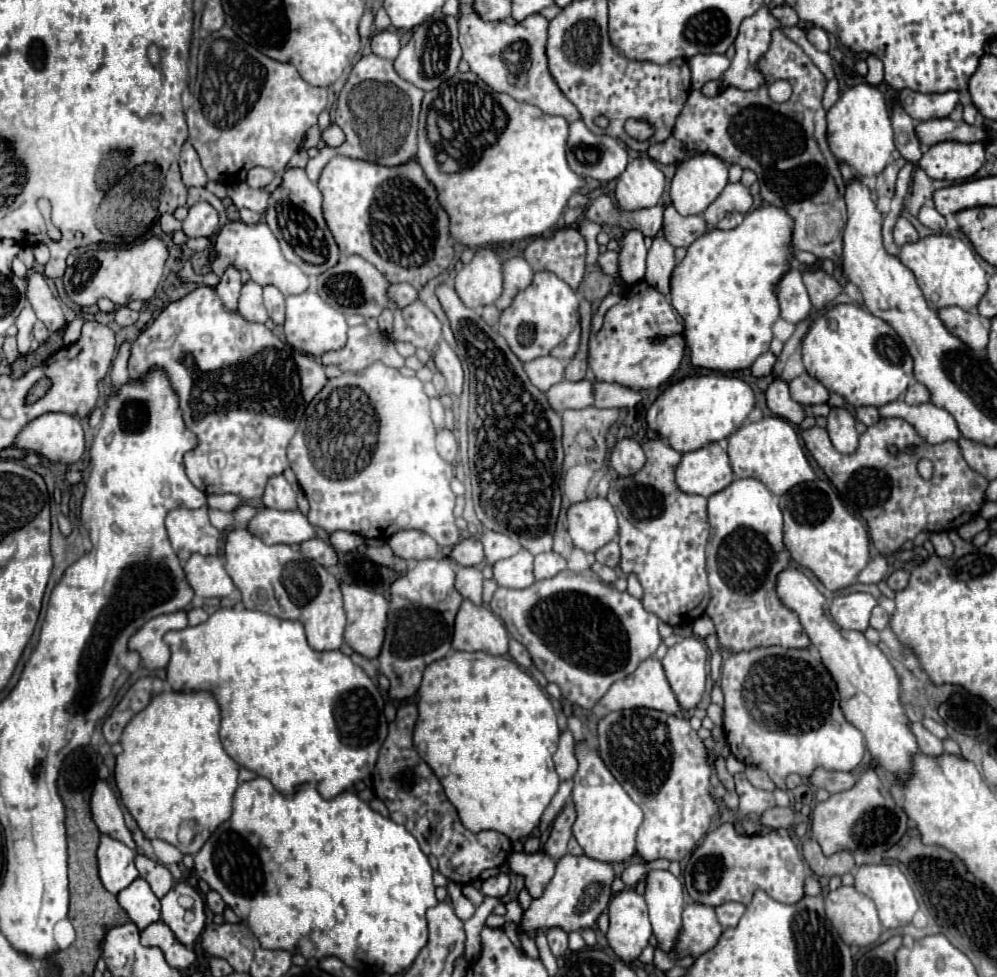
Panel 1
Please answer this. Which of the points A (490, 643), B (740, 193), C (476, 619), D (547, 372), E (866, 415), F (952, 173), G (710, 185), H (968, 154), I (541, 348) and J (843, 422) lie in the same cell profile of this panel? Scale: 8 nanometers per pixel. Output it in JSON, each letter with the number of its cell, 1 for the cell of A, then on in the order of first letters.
{"A":1,"B":2,"C":1,"D":3,"E":4,"F":5,"G":6,"H":5,"I":7,"J":8}

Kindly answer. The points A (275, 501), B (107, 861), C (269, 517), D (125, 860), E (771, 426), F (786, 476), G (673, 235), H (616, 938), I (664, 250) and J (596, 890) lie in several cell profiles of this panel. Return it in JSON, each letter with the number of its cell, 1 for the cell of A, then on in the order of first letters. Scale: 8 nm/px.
{"A":1,"B":2,"C":3,"D":2,"E":4,"F":4,"G":5,"H":6,"I":7,"J":8}

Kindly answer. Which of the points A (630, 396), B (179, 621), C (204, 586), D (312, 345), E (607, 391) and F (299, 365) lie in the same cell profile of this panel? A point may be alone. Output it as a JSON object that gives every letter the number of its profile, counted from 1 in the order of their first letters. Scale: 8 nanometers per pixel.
{"A":1,"B":2,"C":3,"D":4,"E":1,"F":5}

